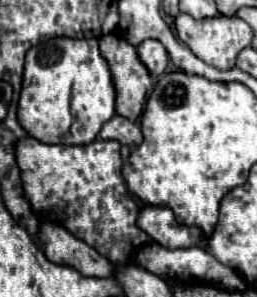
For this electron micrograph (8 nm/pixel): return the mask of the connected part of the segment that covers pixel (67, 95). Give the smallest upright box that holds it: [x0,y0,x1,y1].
[17,37,115,145]

